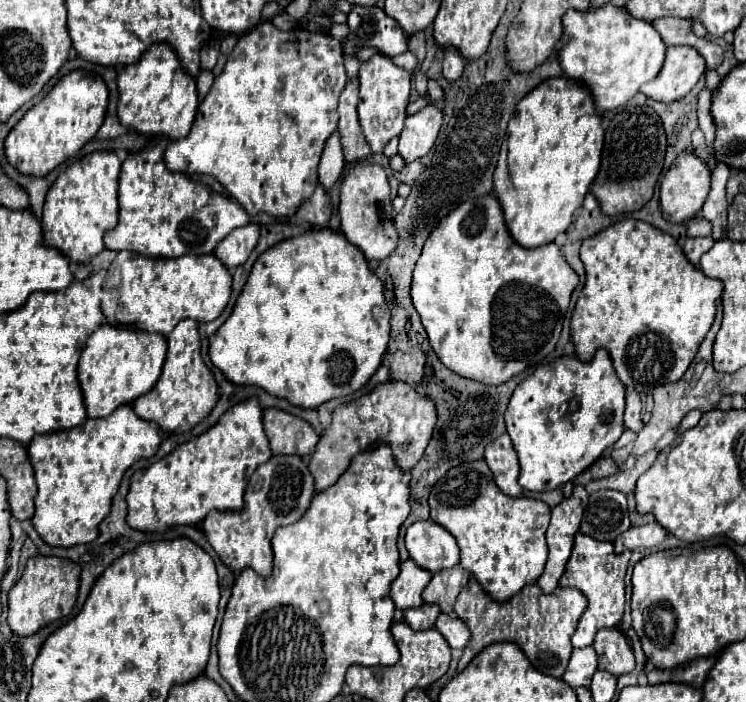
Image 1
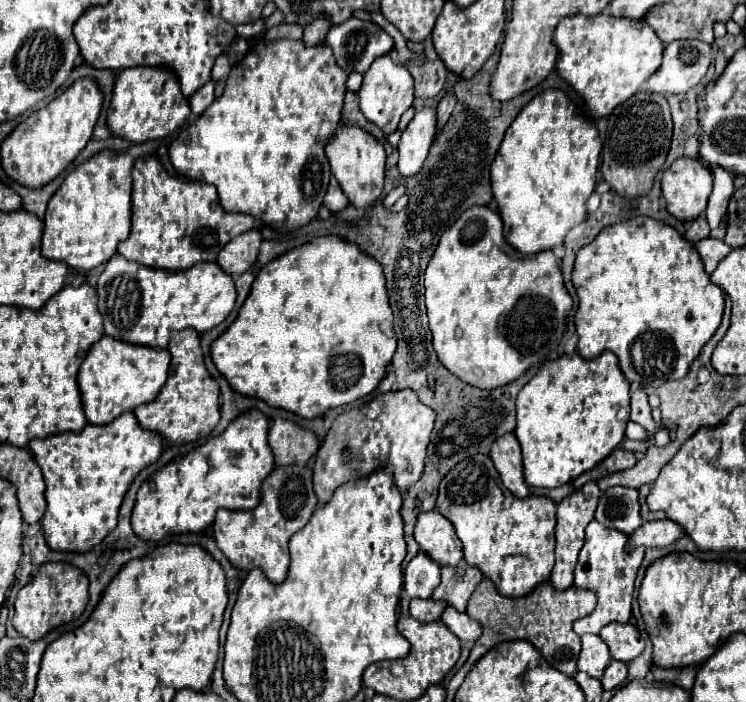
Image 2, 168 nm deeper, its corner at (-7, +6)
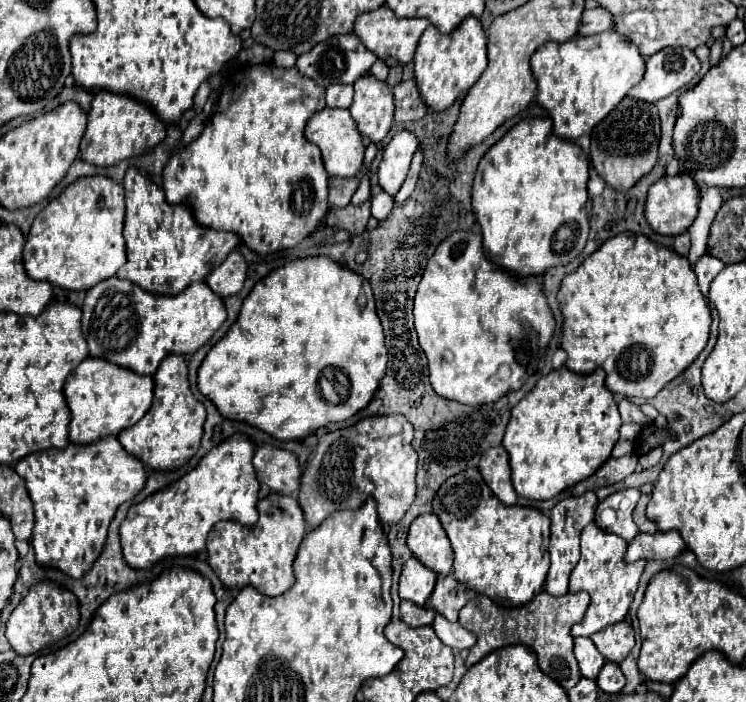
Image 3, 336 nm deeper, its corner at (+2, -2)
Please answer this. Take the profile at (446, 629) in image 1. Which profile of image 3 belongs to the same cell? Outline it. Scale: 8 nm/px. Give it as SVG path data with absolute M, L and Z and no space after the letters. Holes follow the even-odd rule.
M436 615L434 623L432 623L438 639L452 647L454 651L462 651L462 649L470 649L476 643L474 633L470 633L468 629L464 629L460 623L450 623L446 617Z

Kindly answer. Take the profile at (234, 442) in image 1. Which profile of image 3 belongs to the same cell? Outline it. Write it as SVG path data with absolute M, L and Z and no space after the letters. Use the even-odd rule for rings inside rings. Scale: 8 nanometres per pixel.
M234 433L220 445L212 447L194 469L182 475L176 483L156 491L142 503L128 509L128 517L120 527L122 551L128 565L136 569L152 567L158 559L168 555L190 555L206 547L208 531L222 519L254 525L258 521L258 493L260 481L254 465L254 443L244 433Z

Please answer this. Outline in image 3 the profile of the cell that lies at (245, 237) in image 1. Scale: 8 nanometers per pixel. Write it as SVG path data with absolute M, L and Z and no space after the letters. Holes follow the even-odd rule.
M230 251L228 257L206 277L208 287L220 297L236 295L246 279L246 259L240 251Z

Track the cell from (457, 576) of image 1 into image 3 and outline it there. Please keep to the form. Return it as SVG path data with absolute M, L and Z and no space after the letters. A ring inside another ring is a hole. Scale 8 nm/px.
M438 575L426 607L436 609L448 621L458 621L458 611L475 595L468 585L456 581L452 575Z

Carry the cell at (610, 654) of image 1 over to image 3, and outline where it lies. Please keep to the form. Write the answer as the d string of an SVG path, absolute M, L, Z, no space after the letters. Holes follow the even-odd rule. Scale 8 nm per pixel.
M622 621L610 625L608 629L602 629L600 633L594 633L590 639L606 661L622 663L634 647L634 629L630 623Z

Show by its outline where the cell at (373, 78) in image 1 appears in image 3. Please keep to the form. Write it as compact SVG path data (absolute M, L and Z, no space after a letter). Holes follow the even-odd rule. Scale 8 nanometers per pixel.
M364 75L354 83L354 101L350 115L358 123L362 135L380 143L394 121L394 97L386 81L378 81L372 75Z

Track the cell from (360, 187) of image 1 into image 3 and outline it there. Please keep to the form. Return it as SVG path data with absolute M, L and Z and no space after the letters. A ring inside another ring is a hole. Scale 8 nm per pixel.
M326 107L324 111L316 113L316 117L312 117L308 121L304 133L306 133L308 141L312 141L314 145L320 147L322 161L324 161L324 167L326 167L330 177L334 177L334 179L352 179L362 171L366 147L362 143L362 135L356 127L356 121L350 117L350 113L346 109Z

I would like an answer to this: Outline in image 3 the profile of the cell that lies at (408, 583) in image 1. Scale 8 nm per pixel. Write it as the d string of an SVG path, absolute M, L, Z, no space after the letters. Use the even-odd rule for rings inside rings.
M410 557L400 575L400 597L416 605L424 605L436 583L436 573L424 567L416 557Z

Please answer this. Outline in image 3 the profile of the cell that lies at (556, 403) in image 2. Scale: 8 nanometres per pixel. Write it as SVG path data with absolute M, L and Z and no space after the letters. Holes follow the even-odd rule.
M560 367L542 377L534 385L534 389L512 409L512 417L506 427L502 445L510 453L512 483L520 497L540 501L552 499L560 491L590 477L610 457L612 447L618 441L618 429L622 421L614 395L608 391L604 379L606 379L604 369L594 369L588 375L576 375L570 369Z

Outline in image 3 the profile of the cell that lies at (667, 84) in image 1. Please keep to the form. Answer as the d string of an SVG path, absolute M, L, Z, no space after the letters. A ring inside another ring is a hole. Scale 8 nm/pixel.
M668 47L646 59L644 79L628 91L630 97L640 101L660 101L674 91L690 85L698 75L700 61L694 51L686 47Z

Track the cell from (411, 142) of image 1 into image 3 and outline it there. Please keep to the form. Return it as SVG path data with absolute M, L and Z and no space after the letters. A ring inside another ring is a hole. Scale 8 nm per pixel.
M412 131L396 133L386 145L384 159L378 169L378 183L388 195L394 197L400 191L416 149L418 149L418 137Z

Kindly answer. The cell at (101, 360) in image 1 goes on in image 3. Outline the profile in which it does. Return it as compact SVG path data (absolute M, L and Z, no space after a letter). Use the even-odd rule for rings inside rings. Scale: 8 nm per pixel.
M86 357L74 369L74 375L66 379L64 397L72 413L70 441L92 443L104 435L118 435L122 429L132 427L132 423L144 417L154 397L154 377L140 377L110 361Z

